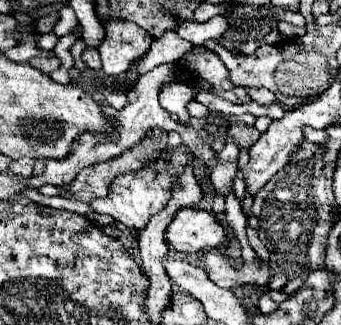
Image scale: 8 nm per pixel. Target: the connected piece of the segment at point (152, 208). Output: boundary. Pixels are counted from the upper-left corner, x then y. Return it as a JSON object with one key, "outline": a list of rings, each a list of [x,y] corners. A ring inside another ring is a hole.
{"outline":[[[180,145],[178,151],[174,151],[174,159],[172,159],[172,165],[166,165],[164,161],[156,161],[150,169],[142,167],[134,173],[124,173],[124,175],[118,175],[112,185],[110,185],[110,191],[106,195],[106,199],[94,199],[90,203],[90,207],[98,213],[108,213],[110,217],[114,217],[118,223],[130,227],[130,229],[144,229],[146,223],[150,221],[152,215],[160,213],[166,203],[170,201],[170,187],[174,183],[174,171],[182,171],[182,167],[188,163],[188,155],[190,149],[186,145]]]}

